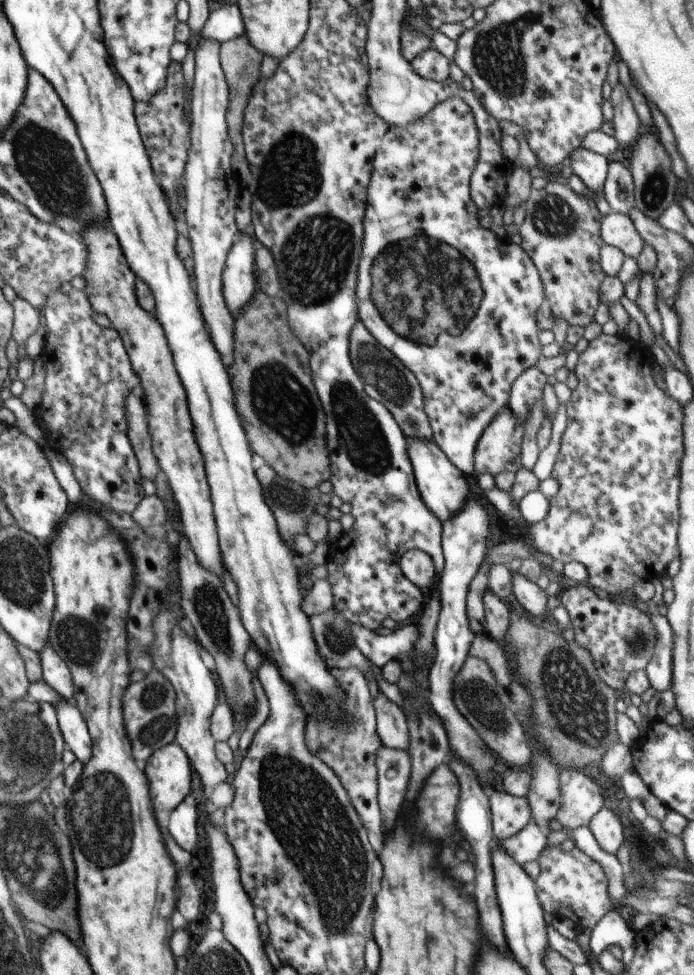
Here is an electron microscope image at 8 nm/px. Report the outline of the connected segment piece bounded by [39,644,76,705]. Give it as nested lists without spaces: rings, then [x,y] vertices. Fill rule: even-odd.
[[[48,644],[39,654],[41,661],[43,681],[70,704],[76,705],[74,696],[76,688],[74,678],[71,676],[70,666]]]

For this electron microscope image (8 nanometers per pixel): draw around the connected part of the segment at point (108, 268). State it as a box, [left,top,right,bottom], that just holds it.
[82,224,224,580]

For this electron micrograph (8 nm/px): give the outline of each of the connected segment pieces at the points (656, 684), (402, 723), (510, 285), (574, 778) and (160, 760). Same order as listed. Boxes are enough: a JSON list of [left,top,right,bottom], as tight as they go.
[[645,614,674,692],[373,692,410,751],[355,96,546,476],[555,769,604,829],[144,743,191,810]]

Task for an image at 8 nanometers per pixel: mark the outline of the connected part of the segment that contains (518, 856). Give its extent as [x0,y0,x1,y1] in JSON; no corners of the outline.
[497,819,547,866]

